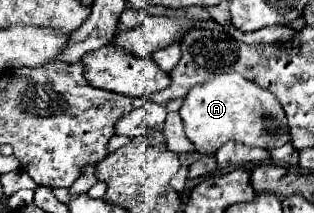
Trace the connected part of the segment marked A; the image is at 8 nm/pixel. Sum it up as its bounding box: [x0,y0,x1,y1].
[179,73,289,153]

